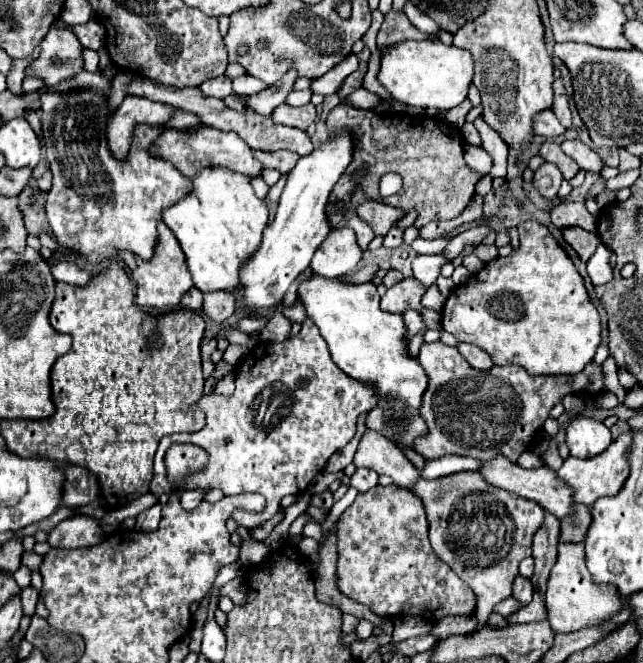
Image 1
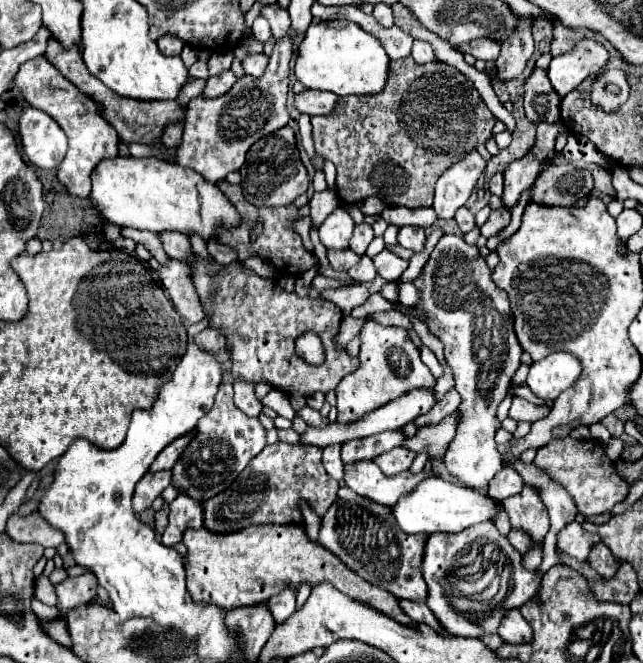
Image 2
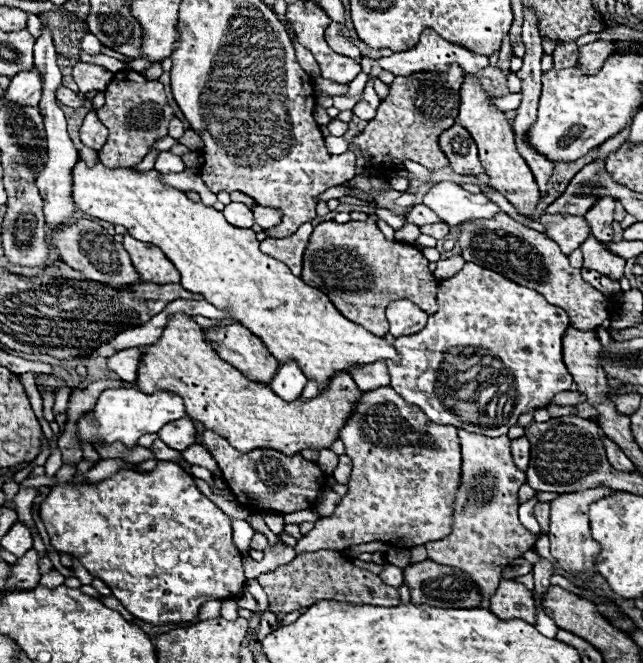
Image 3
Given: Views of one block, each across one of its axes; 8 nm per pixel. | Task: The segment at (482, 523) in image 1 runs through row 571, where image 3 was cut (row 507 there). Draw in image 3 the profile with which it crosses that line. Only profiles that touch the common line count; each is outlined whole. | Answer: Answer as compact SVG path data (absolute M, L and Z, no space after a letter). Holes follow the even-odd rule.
M458 430L462 446L462 486L458 488L452 514L452 534L438 542L428 542L428 558L436 564L454 566L472 576L480 590L482 606L488 608L490 596L496 592L502 570L512 560L522 558L532 550L538 540L536 534L526 530L518 520L518 488L526 482L526 474L518 470L510 454L510 438L480 436L466 430ZM488 486L488 488L484 488Z

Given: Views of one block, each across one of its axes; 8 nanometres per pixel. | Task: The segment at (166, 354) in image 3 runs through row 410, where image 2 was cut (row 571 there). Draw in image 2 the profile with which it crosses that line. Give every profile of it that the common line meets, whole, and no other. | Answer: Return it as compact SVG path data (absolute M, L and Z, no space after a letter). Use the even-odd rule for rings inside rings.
M262 524L248 526L232 534L214 534L206 528L186 530L184 540L188 548L186 562L186 582L194 602L214 602L220 610L228 612L232 608L266 604L274 594L280 594L286 586L298 590L300 584L322 584L328 582L352 600L370 604L370 608L394 618L406 626L418 626L404 614L394 594L368 584L358 574L346 568L332 552L312 542L300 524Z

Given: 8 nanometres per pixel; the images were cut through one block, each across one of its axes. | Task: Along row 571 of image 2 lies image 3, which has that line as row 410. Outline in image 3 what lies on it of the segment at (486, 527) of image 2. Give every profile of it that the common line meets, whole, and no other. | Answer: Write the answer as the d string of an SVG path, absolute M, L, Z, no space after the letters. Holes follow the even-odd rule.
M466 262L466 264L464 264L464 268L462 268L462 270L460 270L460 272L458 272L458 274L456 274L456 276L452 276L452 278L448 278L448 280L442 280L442 282L440 282L440 284L438 284L438 312L434 312L434 314L432 314L432 316L430 316L430 318L428 318L428 324L426 324L426 328L424 328L424 330L422 330L422 332L416 332L416 334L410 334L410 336L400 336L400 338L396 338L396 342L394 342L394 348L396 348L396 352L398 352L398 356L400 356L400 366L392 366L392 360L386 360L386 366L388 366L388 372L390 372L390 378L392 378L392 380L390 380L390 386L392 386L392 388L394 388L394 390L396 390L396 392L398 392L398 394L400 394L400 396L402 396L402 398L404 398L404 400L406 400L406 402L410 402L410 404L414 404L414 406L418 406L418 408L420 408L420 410L422 410L422 412L424 412L424 414L426 414L426 416L428 416L428 418L430 418L430 420L432 420L432 422L434 422L434 424L444 424L444 426L456 426L456 428L464 428L464 430L468 430L468 432L476 432L476 434L484 434L484 436L502 436L502 434L506 434L506 432L508 432L508 430L510 430L510 428L512 428L512 426L514 426L514 424L516 424L516 422L518 422L518 416L520 416L520 414L524 414L524 412L528 412L528 410L536 410L536 408L544 408L544 406L548 406L548 402L550 402L550 398L552 398L552 396L554 396L554 394L558 394L558 392L566 392L566 390L570 390L570 384L572 384L572 376L570 376L570 374L568 374L568 370L566 370L566 366L564 366L564 362L562 362L562 336L564 336L564 332L566 332L566 326L570 326L570 320L568 320L568 314L566 314L566 312L564 312L564 310L562 310L562 308L558 308L558 306L554 306L554 304L550 304L550 302L546 302L546 298L544 298L544 296L542 296L542 294L540 294L540 292L534 292L534 290L530 290L530 288L522 288L522 286L520 286L520 284L514 284L514 282L512 282L512 280L506 280L506 278L504 278L504 276L500 276L500 274L496 274L496 272L492 272L492 270L486 270L486 268L480 268L480 266L478 266L478 264L474 264L474 262ZM472 352L474 352L474 354L480 354L480 356L486 356L486 354L490 354L490 356L494 356L494 360L498 360L498 362L502 362L502 364L478 364L478 362L468 362L468 356L470 356L470 354L472 354ZM464 370L476 370L476 372L480 372L480 374L476 374L476 380L464 380ZM488 382L492 382L492 384L496 384L496 382L498 382L498 402L496 402L496 412L494 412L494 414L488 414L488 412L486 412L486 410L484 410L484 408L486 408L486 404L476 404L476 400L478 400L478 394L480 394L480 392L482 392L482 390L484 390L484 388L488 388L488 386L484 386L484 384L488 384Z

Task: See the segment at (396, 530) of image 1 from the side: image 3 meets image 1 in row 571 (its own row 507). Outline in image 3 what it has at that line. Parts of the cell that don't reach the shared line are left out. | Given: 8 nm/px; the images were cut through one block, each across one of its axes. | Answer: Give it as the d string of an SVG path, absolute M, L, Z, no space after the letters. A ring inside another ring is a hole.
M390 386L364 392L354 410L338 432L338 438L346 446L346 456L352 458L352 474L348 480L348 492L336 506L332 516L320 518L314 528L302 536L296 544L296 552L316 552L318 548L344 550L364 542L386 542L398 548L414 548L426 542L442 540L452 532L452 502L460 486L460 440L454 426L438 426L426 418L426 414L404 402Z

